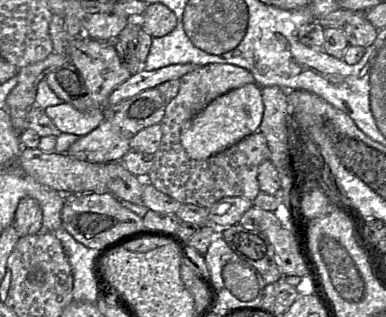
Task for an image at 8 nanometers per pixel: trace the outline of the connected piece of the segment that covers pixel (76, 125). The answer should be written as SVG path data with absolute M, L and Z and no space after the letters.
M62 103L44 109L61 133L83 137L96 129L105 119L104 109L95 107L80 111L70 104Z

